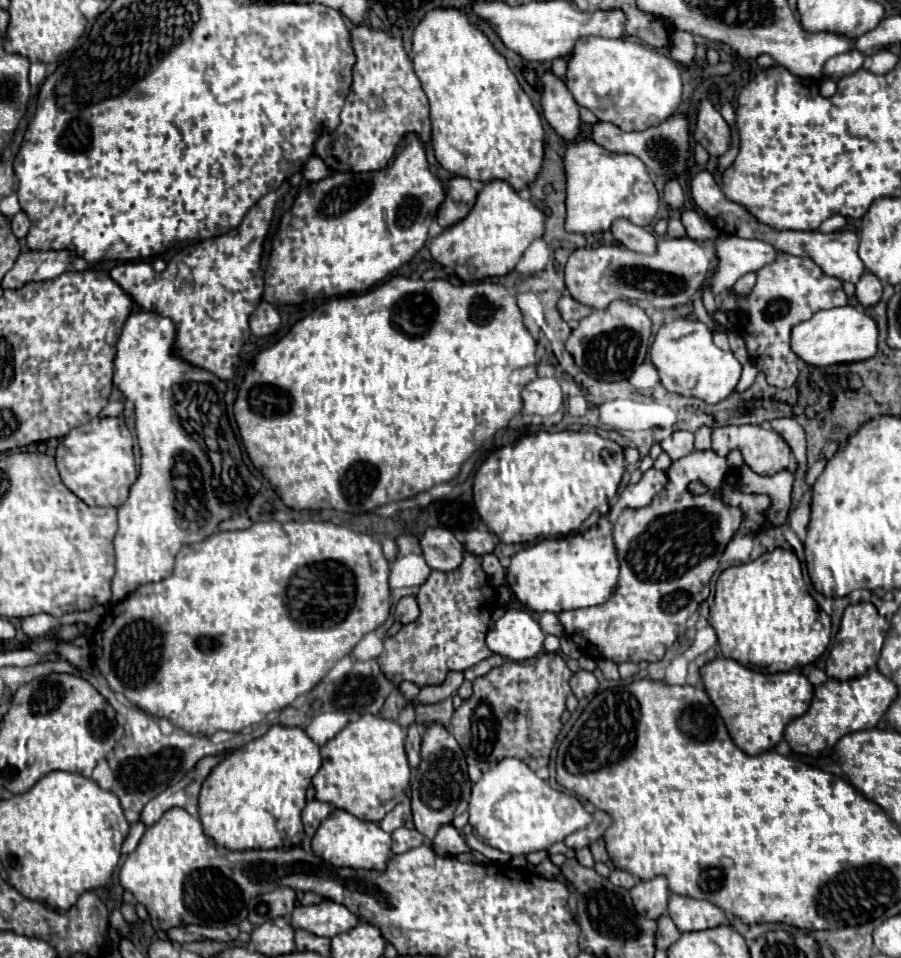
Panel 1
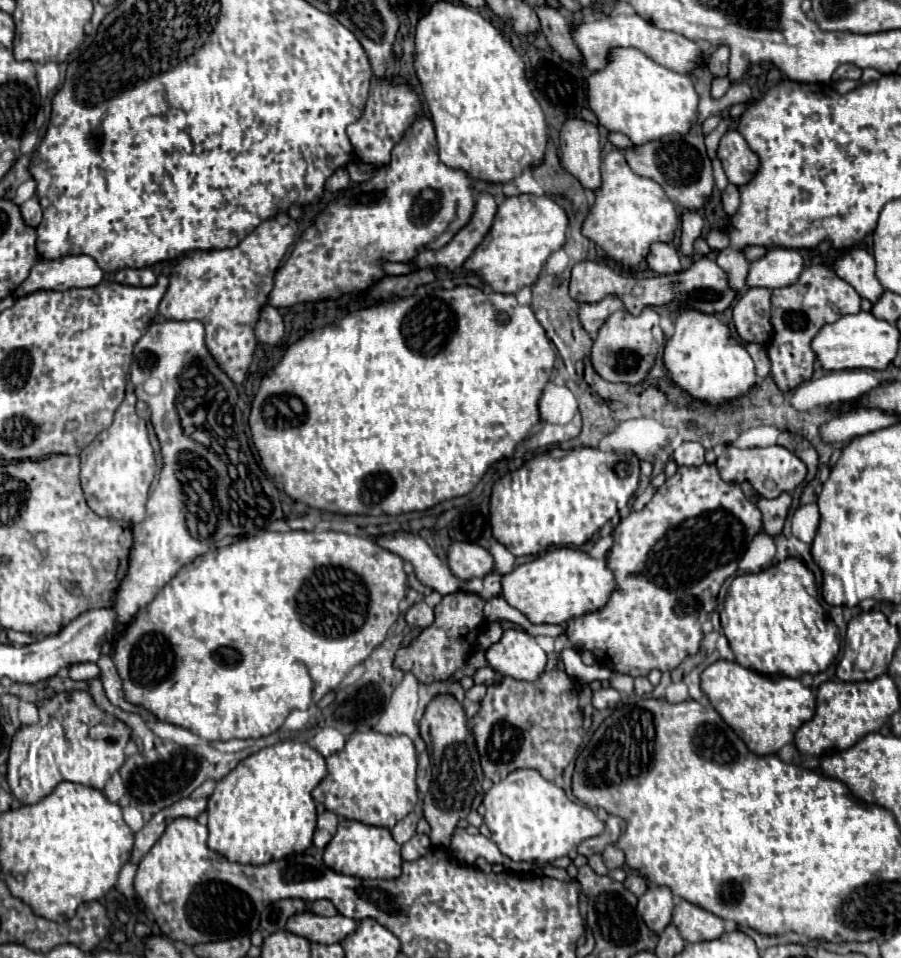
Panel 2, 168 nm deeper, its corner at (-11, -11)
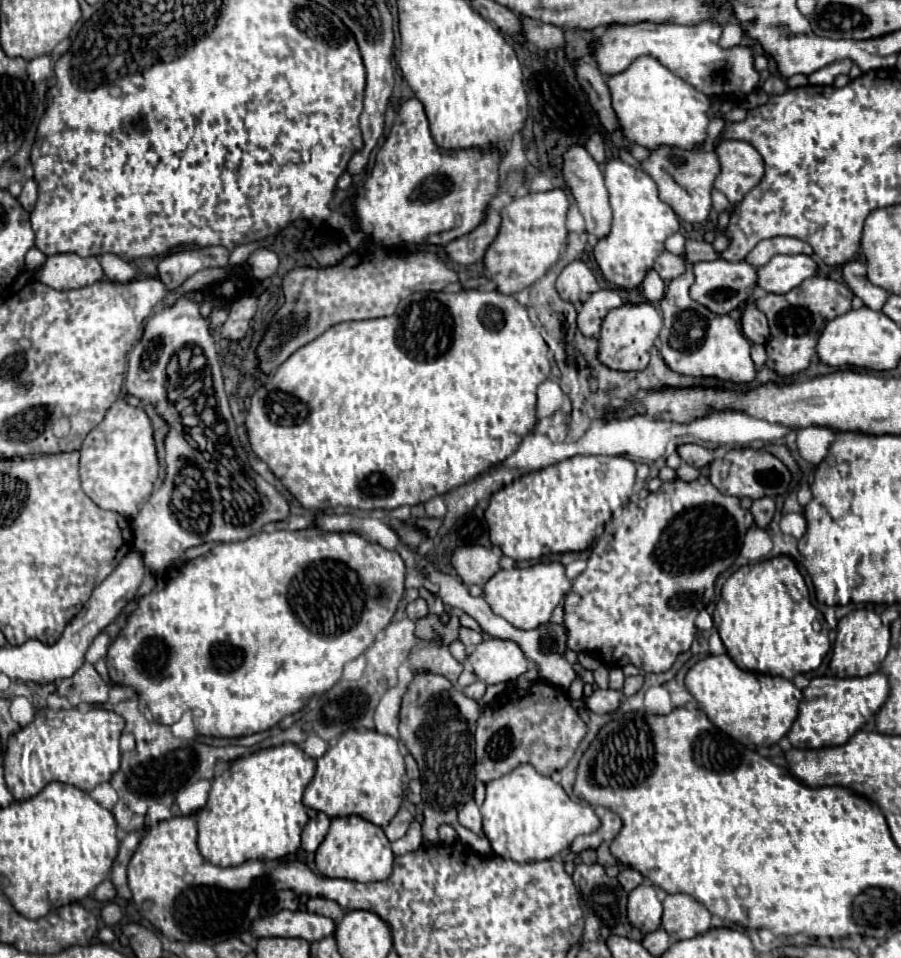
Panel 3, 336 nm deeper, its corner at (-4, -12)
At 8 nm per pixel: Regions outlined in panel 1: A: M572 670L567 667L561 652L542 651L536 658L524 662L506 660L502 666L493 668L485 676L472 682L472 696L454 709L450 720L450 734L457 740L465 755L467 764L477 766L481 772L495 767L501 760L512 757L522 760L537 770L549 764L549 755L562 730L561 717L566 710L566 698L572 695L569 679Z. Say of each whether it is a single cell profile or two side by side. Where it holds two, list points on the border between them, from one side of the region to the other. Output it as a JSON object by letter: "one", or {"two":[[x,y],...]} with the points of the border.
{"A":"one"}

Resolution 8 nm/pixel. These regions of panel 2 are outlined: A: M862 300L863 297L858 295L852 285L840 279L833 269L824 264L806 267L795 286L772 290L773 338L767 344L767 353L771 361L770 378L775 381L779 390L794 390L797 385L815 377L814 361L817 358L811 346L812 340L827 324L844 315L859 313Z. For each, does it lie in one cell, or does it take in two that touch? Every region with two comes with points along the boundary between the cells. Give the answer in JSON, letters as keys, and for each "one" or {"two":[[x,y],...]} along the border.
{"A":"one"}

